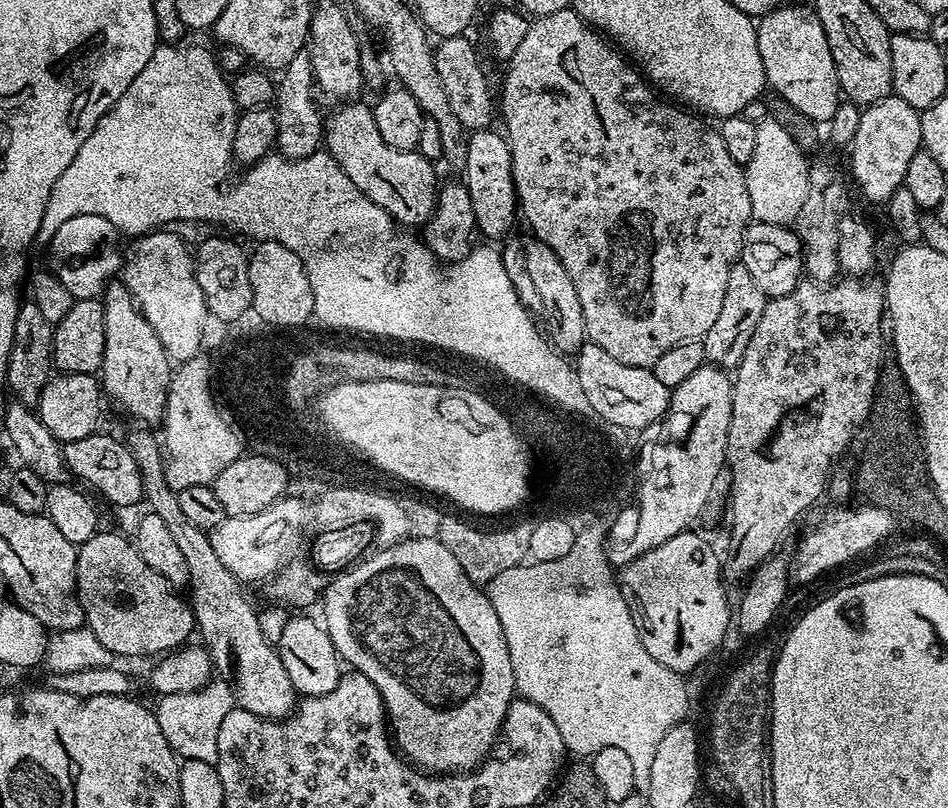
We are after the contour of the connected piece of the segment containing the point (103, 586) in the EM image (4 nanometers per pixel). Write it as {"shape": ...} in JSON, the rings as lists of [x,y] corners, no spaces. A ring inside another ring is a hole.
{"shape":[[[97,530],[86,543],[79,545],[76,549],[76,595],[80,598],[80,604],[84,607],[84,622],[92,633],[94,638],[98,638],[98,642],[102,642],[102,646],[106,646],[106,650],[110,650],[113,657],[120,656],[154,656],[159,657],[161,654],[171,653],[173,650],[187,645],[190,638],[188,635],[193,635],[196,627],[196,620],[192,617],[192,610],[187,599],[180,600],[181,593],[173,588],[168,583],[166,578],[162,578],[162,574],[158,574],[158,570],[154,570],[150,566],[146,566],[146,562],[142,559],[142,554],[138,554],[135,543],[131,539],[128,540],[124,536],[119,536],[116,532],[104,532]]]}

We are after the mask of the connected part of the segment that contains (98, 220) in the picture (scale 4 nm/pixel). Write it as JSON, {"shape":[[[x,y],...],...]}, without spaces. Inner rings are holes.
{"shape":[[[78,214],[62,222],[50,245],[52,264],[50,270],[70,290],[73,300],[95,300],[108,287],[112,276],[121,271],[122,248],[120,252],[121,233],[114,225],[98,214]]]}

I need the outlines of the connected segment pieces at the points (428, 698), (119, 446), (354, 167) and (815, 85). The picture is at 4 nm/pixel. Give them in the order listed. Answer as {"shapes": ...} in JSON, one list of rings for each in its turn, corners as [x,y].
{"shapes":[[[[420,536],[417,540],[405,538],[394,545],[381,547],[378,552],[373,551],[367,558],[361,558],[351,567],[335,573],[327,581],[322,593],[322,605],[324,604],[322,627],[328,631],[330,642],[334,642],[336,654],[341,661],[349,669],[366,674],[366,678],[374,682],[384,700],[384,711],[388,717],[390,732],[400,755],[409,764],[429,774],[459,774],[483,764],[493,751],[504,727],[508,708],[517,695],[516,679],[514,666],[510,662],[510,650],[506,646],[506,634],[502,634],[502,622],[498,622],[494,606],[489,602],[487,595],[467,577],[450,550],[440,540],[429,536]]],[[[93,434],[86,438],[67,441],[63,445],[65,465],[77,481],[85,480],[80,482],[89,489],[94,488],[114,507],[132,508],[136,503],[144,500],[144,483],[142,474],[138,470],[138,462],[134,462],[134,454],[123,439],[115,440],[112,436],[100,435]]],[[[348,102],[331,117],[327,117],[323,147],[342,166],[346,178],[370,198],[382,210],[392,216],[393,221],[400,226],[423,226],[428,223],[436,210],[436,172],[433,161],[428,160],[420,151],[399,152],[394,146],[386,146],[382,134],[378,134],[378,122],[374,122],[374,114],[366,103]]],[[[787,4],[775,8],[773,12],[765,12],[759,17],[756,26],[758,54],[762,54],[767,87],[771,91],[773,88],[779,99],[790,102],[794,110],[802,110],[806,118],[817,122],[831,121],[834,110],[838,110],[838,106],[842,103],[842,93],[834,66],[834,54],[830,54],[830,42],[826,42],[826,30],[822,30],[818,14],[811,7],[803,8],[800,4]]]]}

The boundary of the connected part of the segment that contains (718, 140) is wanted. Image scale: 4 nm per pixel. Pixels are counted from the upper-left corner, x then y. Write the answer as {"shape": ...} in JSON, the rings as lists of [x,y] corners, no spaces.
{"shape":[[[572,8],[535,17],[529,23],[526,38],[518,42],[518,50],[514,50],[511,60],[507,61],[506,68],[508,73],[504,76],[504,89],[500,96],[498,92],[498,112],[504,115],[503,131],[512,155],[512,177],[518,208],[523,219],[525,216],[532,227],[531,235],[546,242],[546,246],[558,254],[562,266],[566,266],[566,274],[570,274],[570,282],[574,282],[574,290],[578,290],[578,302],[582,302],[587,339],[602,346],[610,358],[626,362],[626,366],[651,368],[654,362],[658,362],[658,358],[662,358],[662,354],[666,354],[666,350],[670,350],[670,346],[704,337],[722,311],[728,275],[733,264],[737,263],[740,249],[744,247],[744,231],[753,223],[744,168],[734,162],[734,158],[730,158],[719,131],[713,125],[711,128],[707,119],[657,95],[649,81]]]}

